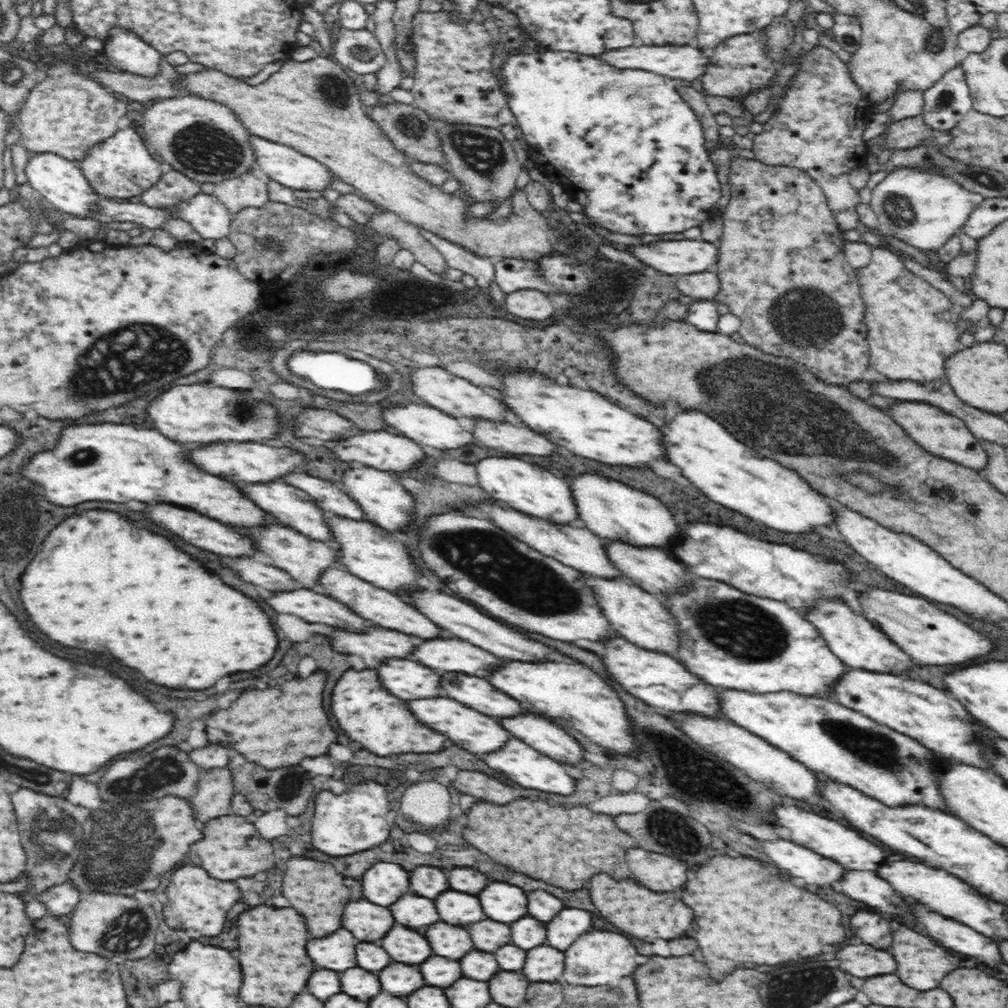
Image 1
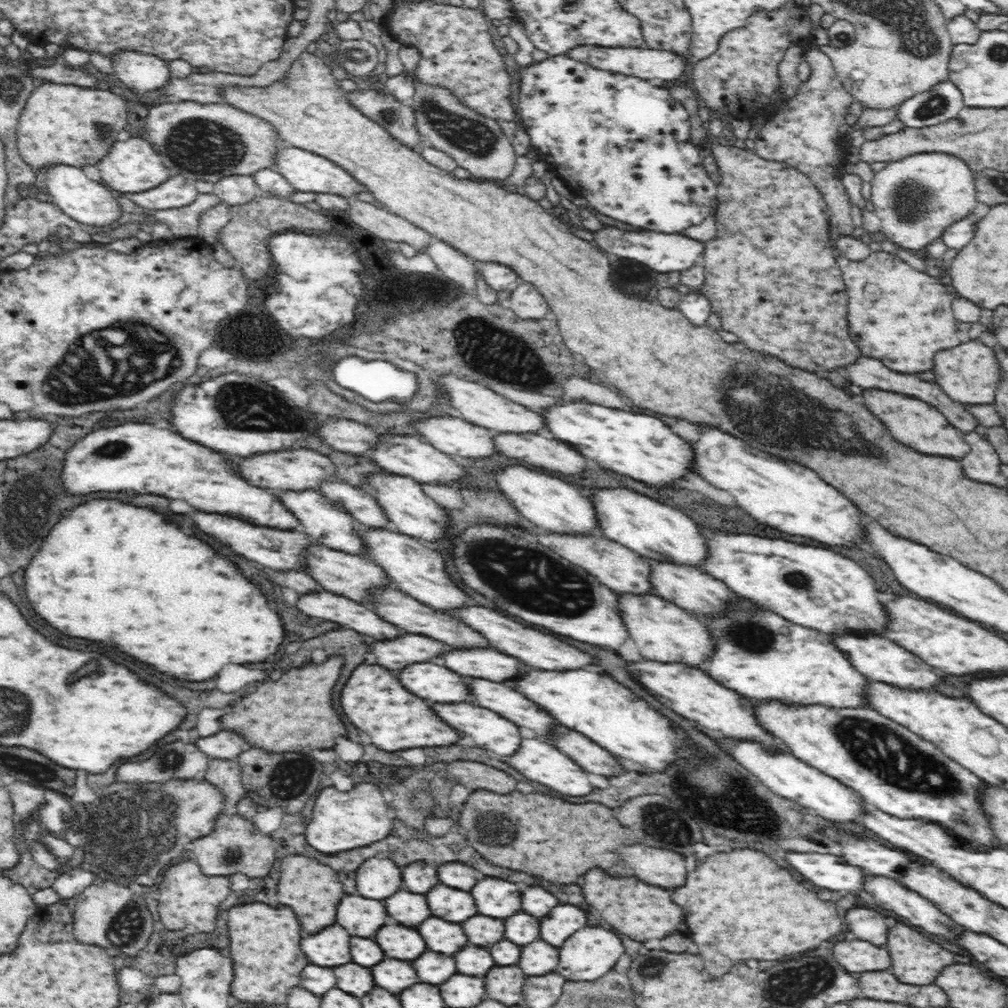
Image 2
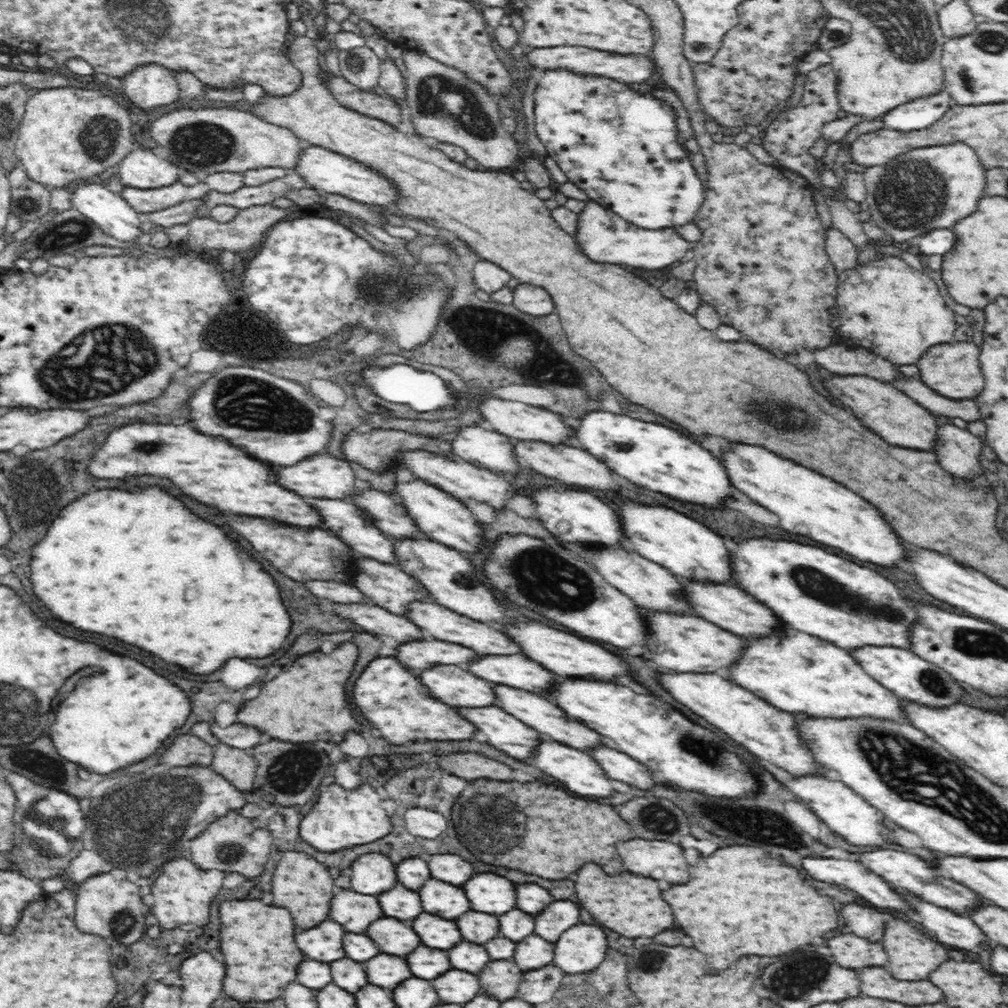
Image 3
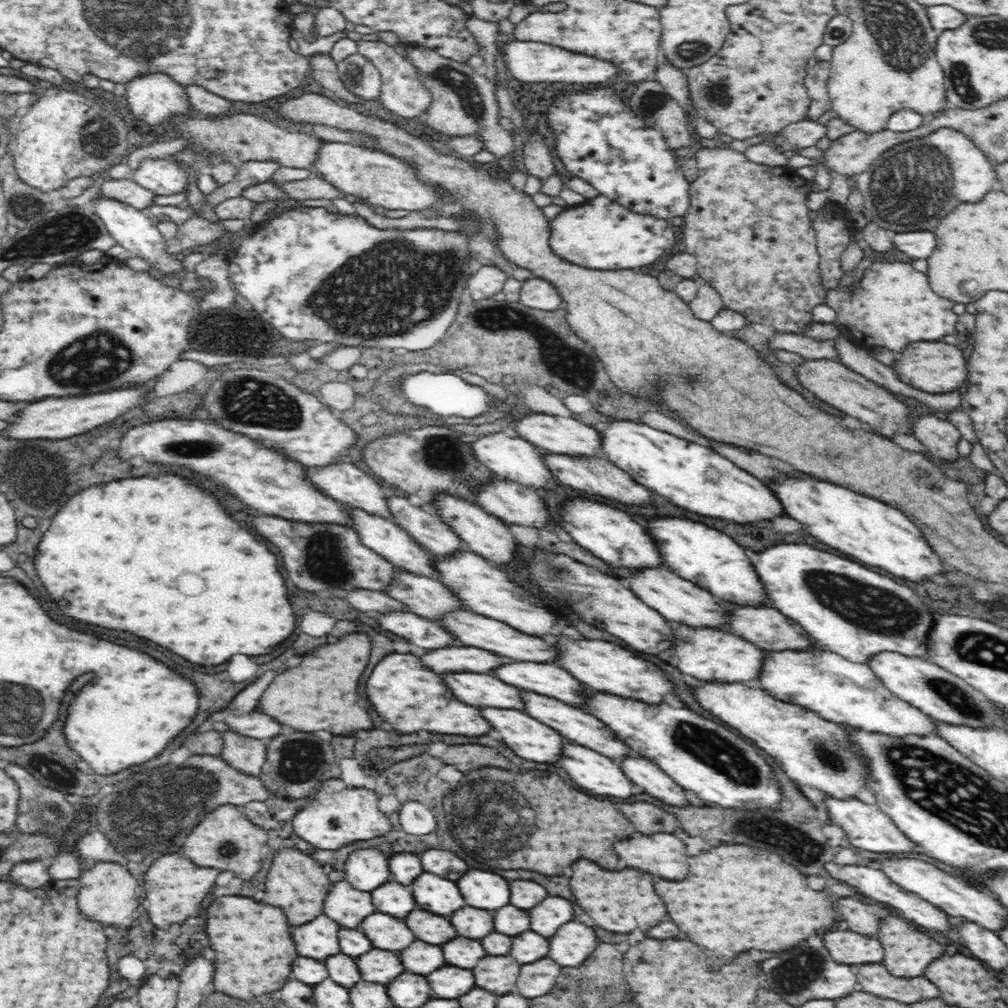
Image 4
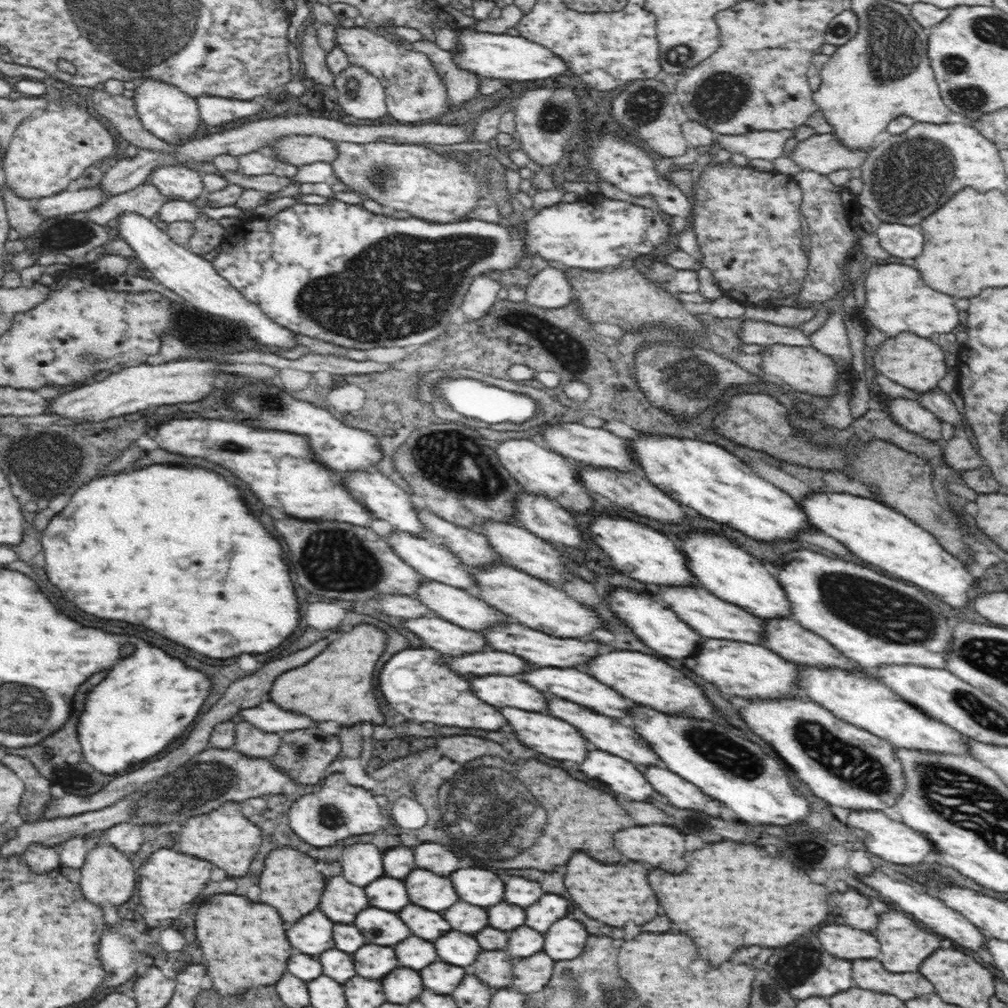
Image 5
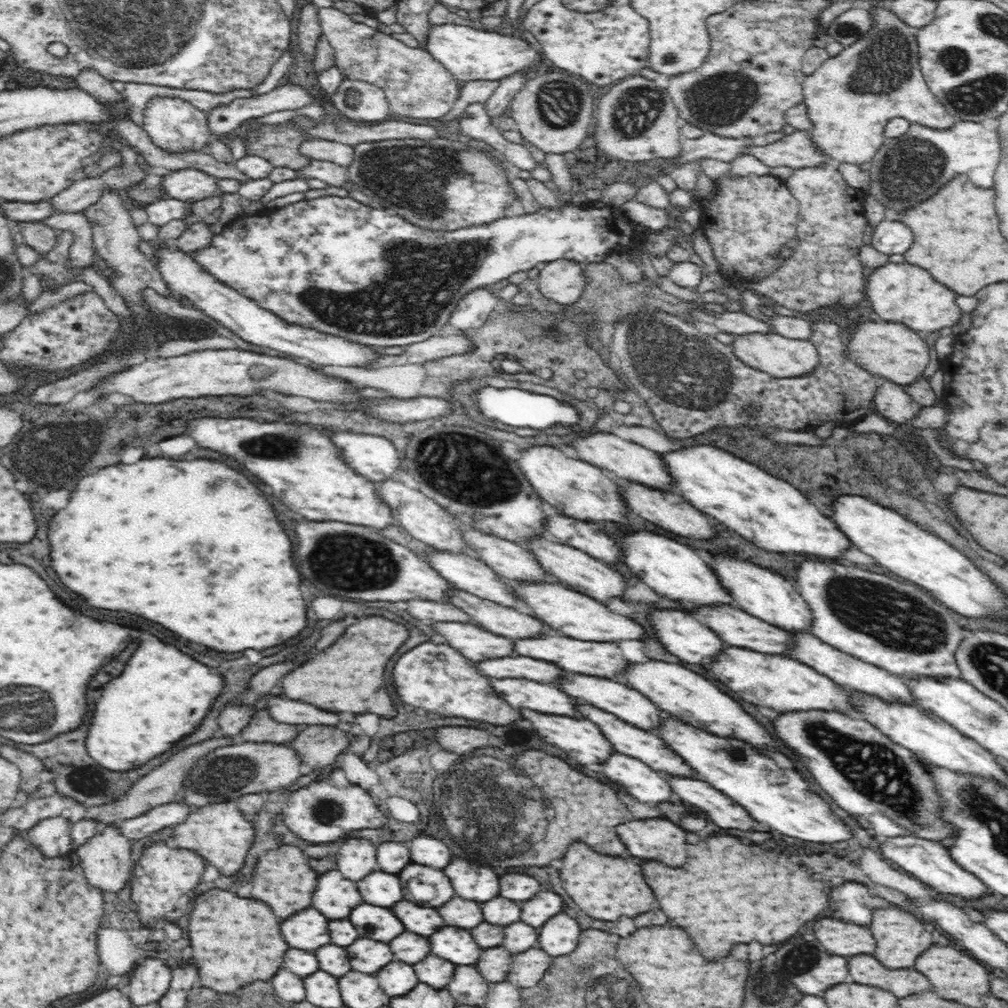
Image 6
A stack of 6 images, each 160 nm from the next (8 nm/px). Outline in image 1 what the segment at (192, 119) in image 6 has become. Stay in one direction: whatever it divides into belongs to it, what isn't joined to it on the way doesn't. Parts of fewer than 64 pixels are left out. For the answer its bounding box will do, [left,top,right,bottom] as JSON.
[103,26,162,77]

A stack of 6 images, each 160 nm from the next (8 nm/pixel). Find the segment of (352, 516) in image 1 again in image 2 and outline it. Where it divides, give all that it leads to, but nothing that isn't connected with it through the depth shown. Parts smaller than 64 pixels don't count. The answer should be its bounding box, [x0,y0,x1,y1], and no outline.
[320,482,391,528]

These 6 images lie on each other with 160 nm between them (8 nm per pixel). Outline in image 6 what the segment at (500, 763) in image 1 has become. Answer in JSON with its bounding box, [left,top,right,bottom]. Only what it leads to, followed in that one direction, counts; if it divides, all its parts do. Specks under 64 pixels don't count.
[604,754,670,802]

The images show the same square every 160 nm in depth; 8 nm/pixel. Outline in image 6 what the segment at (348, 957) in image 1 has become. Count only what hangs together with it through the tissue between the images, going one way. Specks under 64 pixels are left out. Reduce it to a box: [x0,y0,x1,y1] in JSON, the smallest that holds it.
[282,908,330,950]

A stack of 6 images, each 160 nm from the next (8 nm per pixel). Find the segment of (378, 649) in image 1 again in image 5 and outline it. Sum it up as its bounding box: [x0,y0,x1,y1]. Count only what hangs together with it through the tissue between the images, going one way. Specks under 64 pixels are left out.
[448,652,530,676]

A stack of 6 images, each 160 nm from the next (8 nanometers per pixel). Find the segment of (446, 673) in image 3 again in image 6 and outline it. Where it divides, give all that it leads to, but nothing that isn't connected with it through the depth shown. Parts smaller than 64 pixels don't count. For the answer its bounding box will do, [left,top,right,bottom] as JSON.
[492,678,574,716]

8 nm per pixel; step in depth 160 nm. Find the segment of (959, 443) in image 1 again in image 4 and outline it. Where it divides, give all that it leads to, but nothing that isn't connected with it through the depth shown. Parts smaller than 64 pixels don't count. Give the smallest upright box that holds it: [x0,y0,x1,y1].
[792,357,913,439]

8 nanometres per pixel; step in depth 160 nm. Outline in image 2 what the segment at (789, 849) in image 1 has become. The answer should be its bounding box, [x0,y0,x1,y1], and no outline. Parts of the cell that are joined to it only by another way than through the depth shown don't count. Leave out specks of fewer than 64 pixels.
[786,854,864,892]

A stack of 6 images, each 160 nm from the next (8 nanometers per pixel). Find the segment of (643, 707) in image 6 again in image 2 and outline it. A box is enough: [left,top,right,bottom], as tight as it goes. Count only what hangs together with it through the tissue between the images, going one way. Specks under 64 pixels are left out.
[442,650,528,682]

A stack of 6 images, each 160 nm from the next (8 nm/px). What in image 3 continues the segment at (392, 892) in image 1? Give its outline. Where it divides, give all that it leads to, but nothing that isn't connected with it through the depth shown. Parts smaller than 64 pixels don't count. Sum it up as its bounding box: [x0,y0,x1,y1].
[352,852,396,894]

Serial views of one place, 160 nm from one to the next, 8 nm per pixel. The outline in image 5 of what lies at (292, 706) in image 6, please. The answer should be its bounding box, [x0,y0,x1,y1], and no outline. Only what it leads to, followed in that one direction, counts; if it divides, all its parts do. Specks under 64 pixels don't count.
[239,702,314,734]

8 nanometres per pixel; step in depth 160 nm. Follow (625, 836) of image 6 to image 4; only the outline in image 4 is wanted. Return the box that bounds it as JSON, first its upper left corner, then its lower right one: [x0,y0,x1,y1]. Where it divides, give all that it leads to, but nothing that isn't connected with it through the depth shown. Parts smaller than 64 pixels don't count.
[614,832,686,880]

